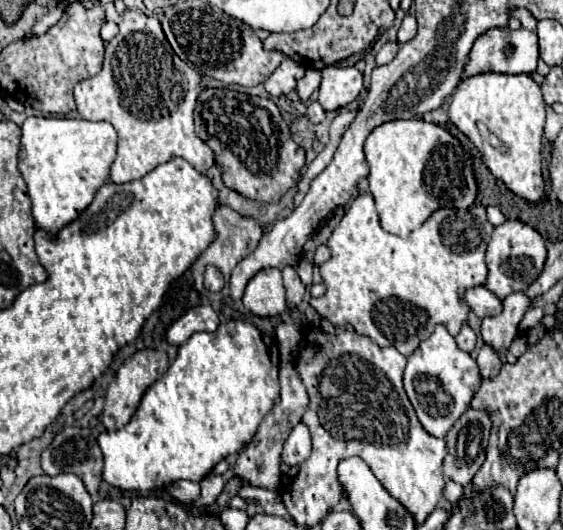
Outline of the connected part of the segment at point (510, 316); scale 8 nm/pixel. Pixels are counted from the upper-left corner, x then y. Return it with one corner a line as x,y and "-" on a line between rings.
524,292
510,294
502,302
502,312
498,316
490,316
482,320
482,338
486,344
494,346
500,354
504,354
510,342
518,336
518,324
524,314
530,310
532,300

